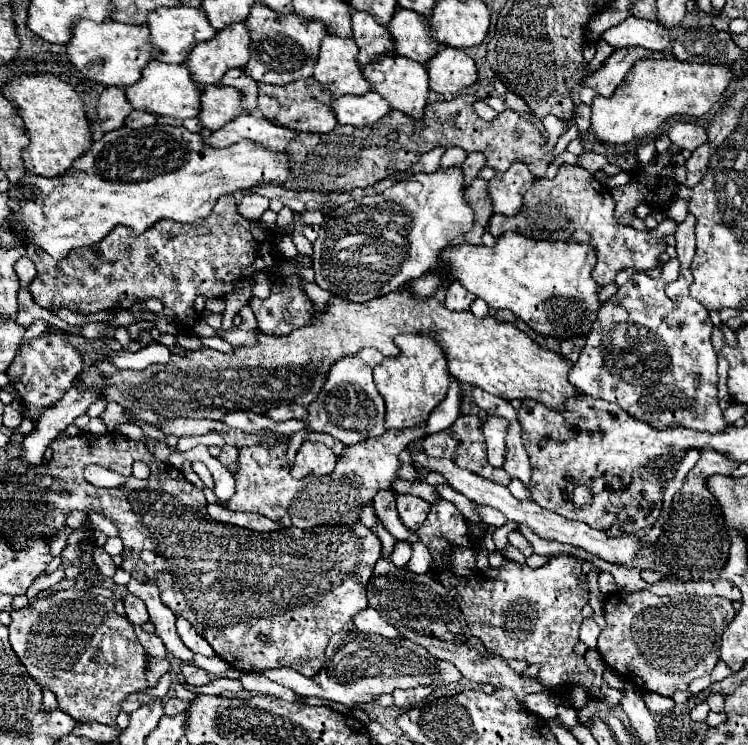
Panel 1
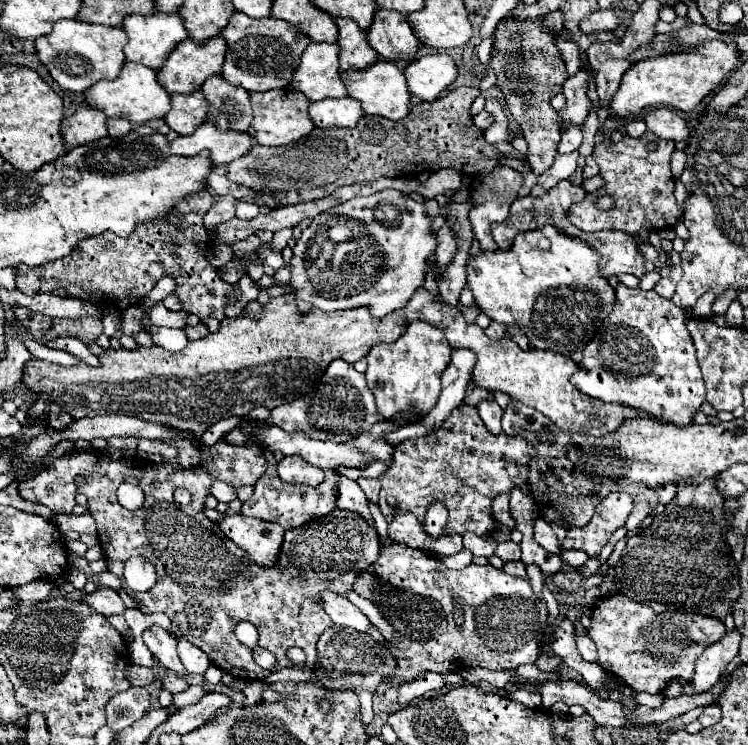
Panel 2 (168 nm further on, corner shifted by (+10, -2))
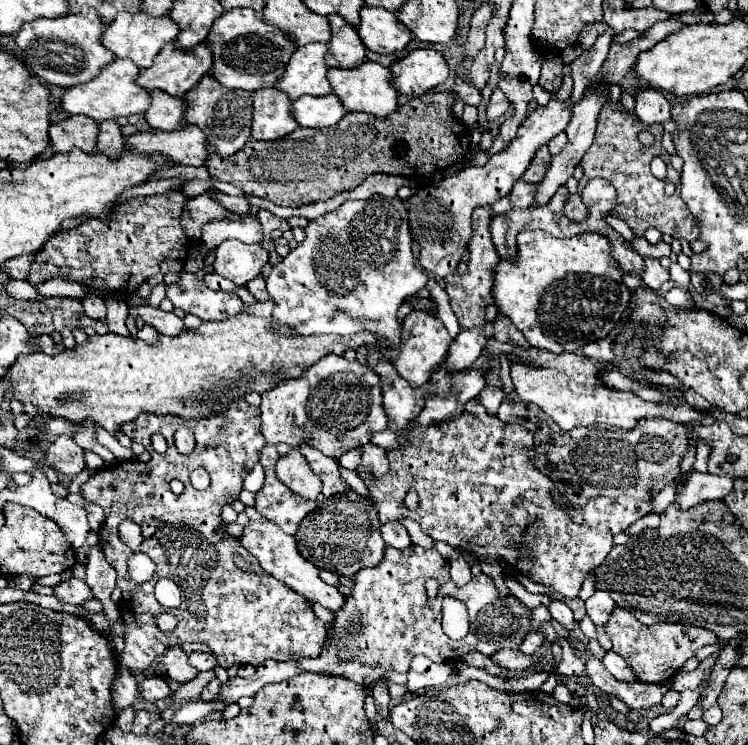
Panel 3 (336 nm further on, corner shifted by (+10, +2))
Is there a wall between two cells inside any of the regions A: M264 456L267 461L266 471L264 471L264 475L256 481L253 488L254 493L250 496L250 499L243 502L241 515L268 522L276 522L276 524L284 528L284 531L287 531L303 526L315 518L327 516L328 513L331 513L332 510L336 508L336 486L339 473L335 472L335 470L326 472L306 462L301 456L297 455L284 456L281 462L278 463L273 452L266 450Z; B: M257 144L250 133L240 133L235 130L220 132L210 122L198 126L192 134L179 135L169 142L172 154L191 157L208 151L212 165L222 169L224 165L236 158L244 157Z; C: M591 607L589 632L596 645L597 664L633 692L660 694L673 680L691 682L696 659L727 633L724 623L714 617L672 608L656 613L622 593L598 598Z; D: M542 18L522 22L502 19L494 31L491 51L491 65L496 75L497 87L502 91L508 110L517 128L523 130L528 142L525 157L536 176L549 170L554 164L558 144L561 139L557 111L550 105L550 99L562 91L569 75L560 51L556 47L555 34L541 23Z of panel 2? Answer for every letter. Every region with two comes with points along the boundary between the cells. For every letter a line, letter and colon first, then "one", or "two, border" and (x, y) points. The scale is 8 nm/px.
A: two, border (277, 463), (277, 475), (288, 483), (316, 486), (322, 481), (326, 472)
B: one
C: one
D: one

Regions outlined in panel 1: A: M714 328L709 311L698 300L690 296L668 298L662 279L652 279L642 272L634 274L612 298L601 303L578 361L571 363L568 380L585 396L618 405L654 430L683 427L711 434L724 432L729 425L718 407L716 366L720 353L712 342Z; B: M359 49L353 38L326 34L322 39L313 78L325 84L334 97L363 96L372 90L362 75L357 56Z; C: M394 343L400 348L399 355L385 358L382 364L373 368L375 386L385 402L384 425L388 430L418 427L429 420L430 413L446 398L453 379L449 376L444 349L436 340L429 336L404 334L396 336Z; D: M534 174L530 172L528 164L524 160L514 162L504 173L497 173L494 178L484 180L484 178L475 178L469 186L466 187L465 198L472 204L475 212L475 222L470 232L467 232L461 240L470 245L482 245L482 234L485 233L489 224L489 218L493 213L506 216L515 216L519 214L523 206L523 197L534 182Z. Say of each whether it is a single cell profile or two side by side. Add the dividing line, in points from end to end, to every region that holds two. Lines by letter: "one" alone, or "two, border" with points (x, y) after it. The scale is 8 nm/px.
A: one
B: one
C: one
D: two, border (489, 181), (486, 185), (486, 190), (489, 194), (490, 207), (493, 212)

